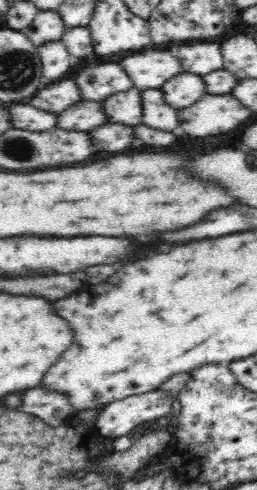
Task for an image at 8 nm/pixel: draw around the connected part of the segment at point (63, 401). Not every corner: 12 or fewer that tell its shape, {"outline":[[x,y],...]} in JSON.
{"outline":[[31,388],[19,412],[49,426],[65,423],[75,412],[67,396]]}

